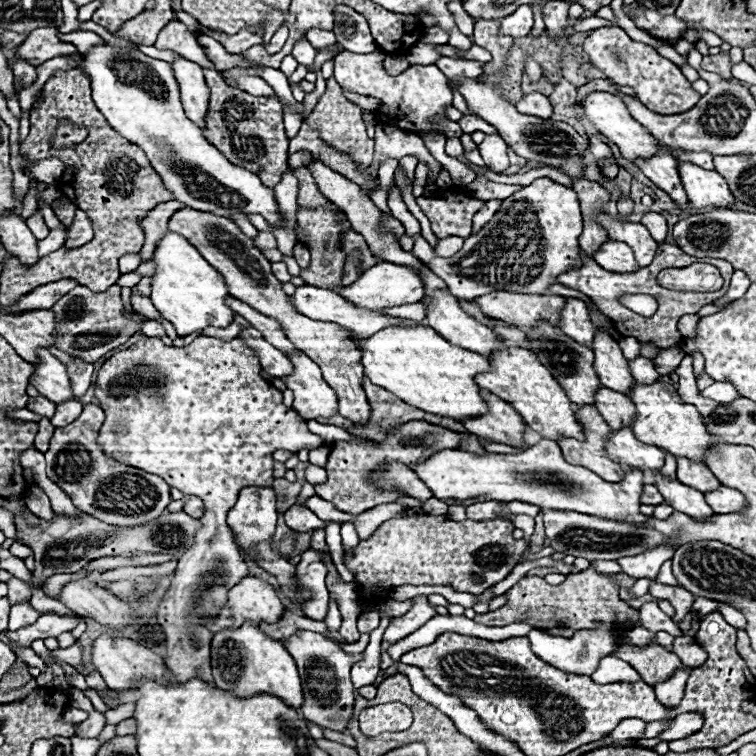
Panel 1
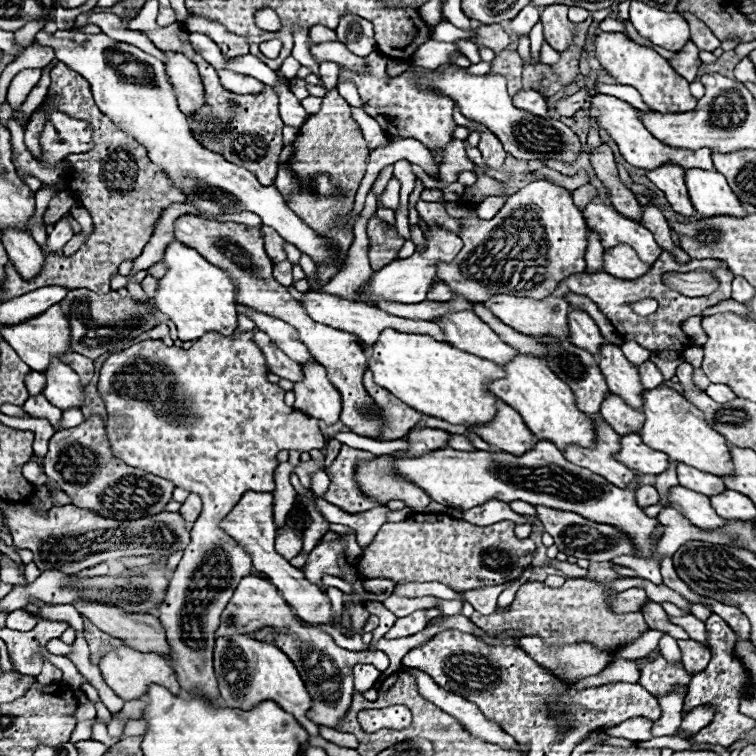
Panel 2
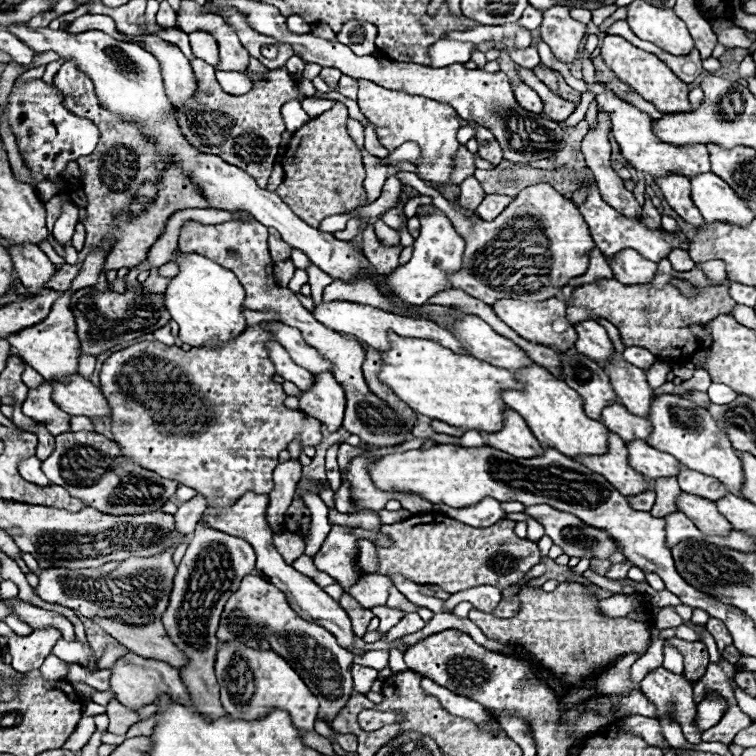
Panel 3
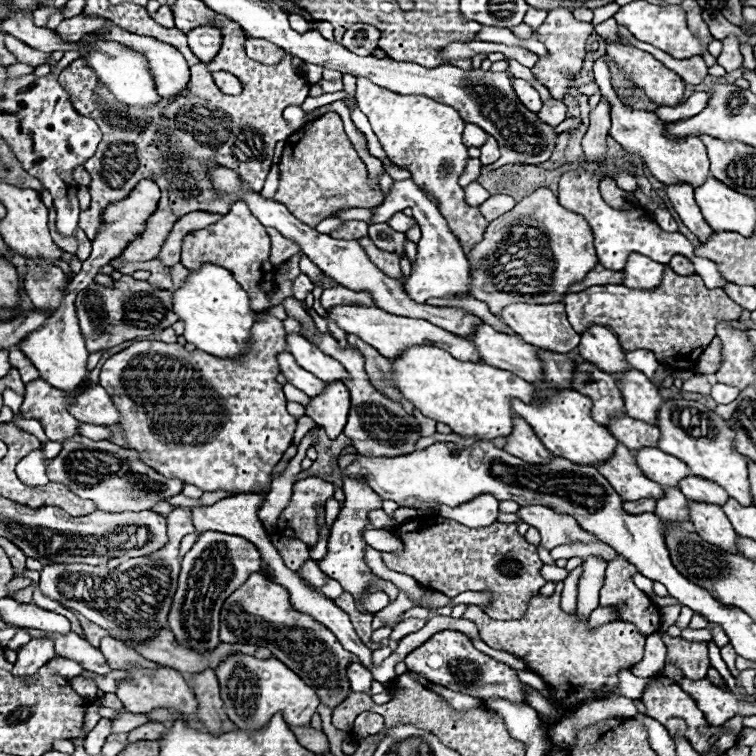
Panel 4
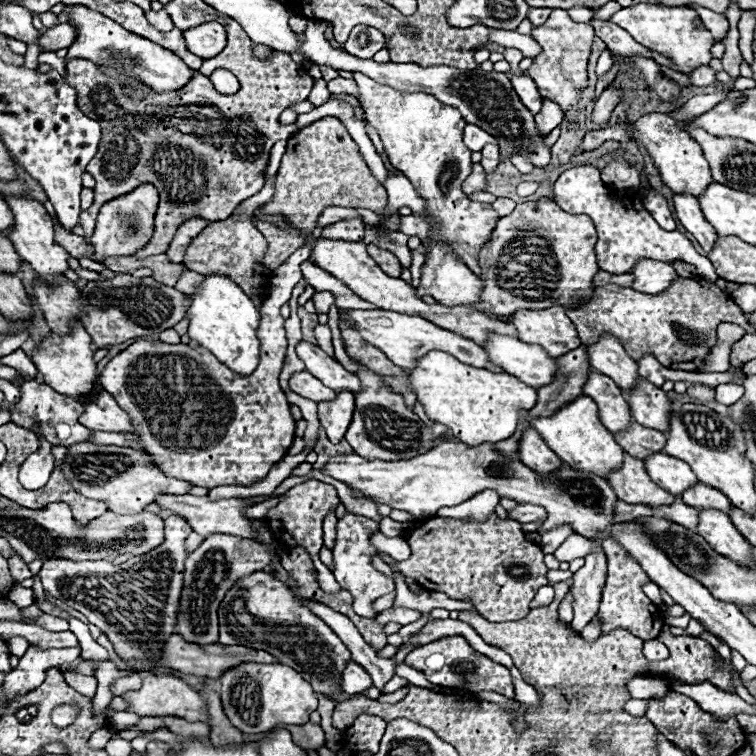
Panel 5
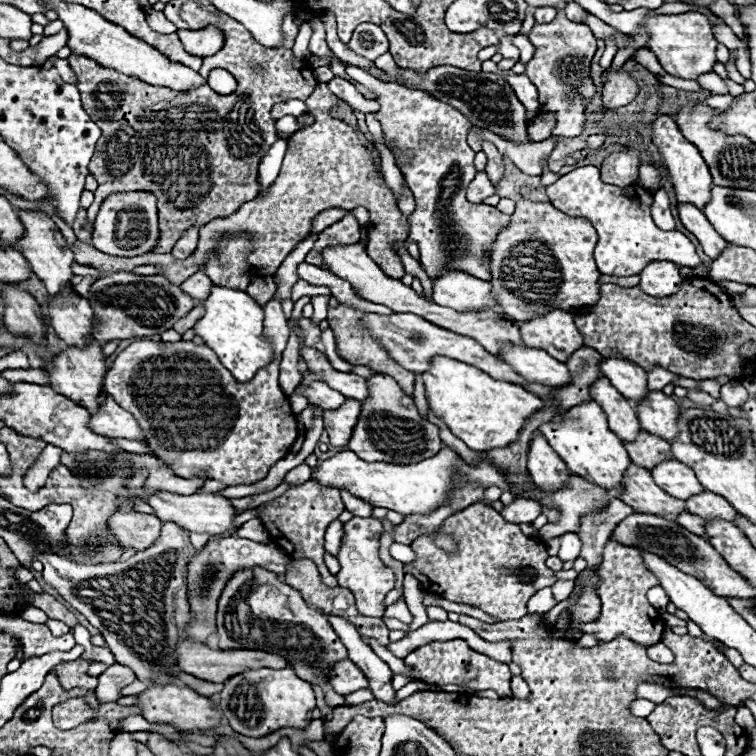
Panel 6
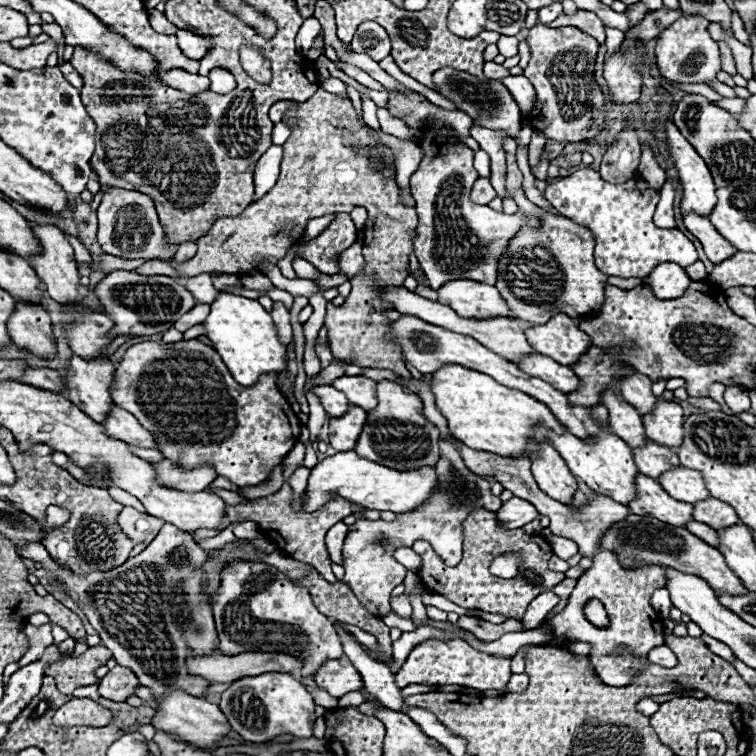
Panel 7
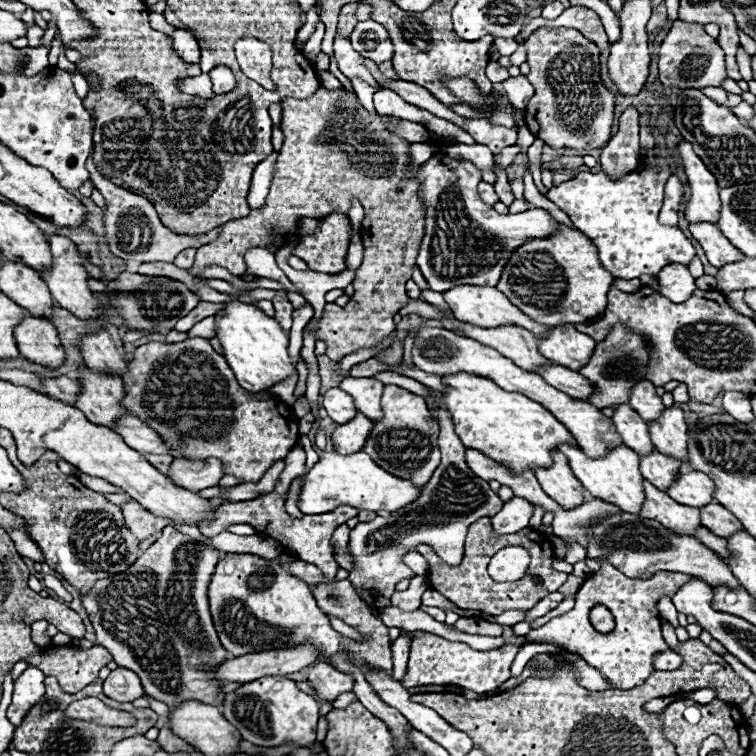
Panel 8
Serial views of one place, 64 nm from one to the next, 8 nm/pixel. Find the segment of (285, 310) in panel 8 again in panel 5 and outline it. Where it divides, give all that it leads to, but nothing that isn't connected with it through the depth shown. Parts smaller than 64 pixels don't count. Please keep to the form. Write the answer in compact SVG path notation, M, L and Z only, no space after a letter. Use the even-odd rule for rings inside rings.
M272 292L264 304L262 304L262 320L258 326L258 338L260 338L260 364L258 368L248 374L248 376L240 376L236 372L232 372L228 366L224 366L222 362L218 362L208 350L204 348L188 348L188 344L164 344L160 340L152 342L152 340L140 340L134 342L132 346L128 346L126 350L122 350L118 356L114 356L106 368L102 370L98 382L104 390L108 390L114 400L118 402L118 406L128 412L132 428L134 428L134 436L136 436L136 444L152 458L152 462L170 478L180 478L190 482L192 486L204 486L204 488L216 488L216 486L250 486L254 482L260 482L268 476L268 470L286 456L288 448L292 446L294 440L294 430L296 430L296 420L292 418L290 410L288 410L288 400L278 384L278 374L282 372L282 364L284 364L284 356L286 356L286 332L284 332L284 318L280 316L280 306L286 302L286 296L282 292Z

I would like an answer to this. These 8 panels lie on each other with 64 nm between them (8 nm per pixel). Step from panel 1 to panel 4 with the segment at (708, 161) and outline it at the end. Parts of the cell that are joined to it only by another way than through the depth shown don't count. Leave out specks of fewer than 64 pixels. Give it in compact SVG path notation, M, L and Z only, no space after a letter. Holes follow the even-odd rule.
M600 57L593 66L595 82L600 87L602 98L610 102L610 114L612 114L612 128L610 136L628 152L640 158L642 164L656 176L660 182L688 182L692 186L700 186L704 178L710 174L710 162L706 156L706 146L700 138L686 138L686 140L668 140L664 134L664 122L656 118L656 114L646 110L634 110L620 102L614 88L610 83L609 65L604 57Z

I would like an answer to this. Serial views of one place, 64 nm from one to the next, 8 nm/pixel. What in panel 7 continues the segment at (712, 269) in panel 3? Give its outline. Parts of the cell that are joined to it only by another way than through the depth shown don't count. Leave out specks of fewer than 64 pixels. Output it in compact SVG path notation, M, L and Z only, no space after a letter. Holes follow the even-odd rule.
M582 168L546 188L546 200L564 216L588 226L596 238L594 258L596 266L618 278L644 278L652 266L660 262L674 262L682 268L698 260L694 244L680 230L662 230L654 226L652 214L658 202L658 192L650 188L640 176L624 184L610 184L592 168Z

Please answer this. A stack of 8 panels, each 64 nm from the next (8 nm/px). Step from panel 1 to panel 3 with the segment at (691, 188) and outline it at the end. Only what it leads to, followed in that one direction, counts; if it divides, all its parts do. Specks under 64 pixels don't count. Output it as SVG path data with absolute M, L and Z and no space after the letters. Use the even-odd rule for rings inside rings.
M714 172L696 174L690 178L690 184L692 200L706 222L722 220L748 226L748 222L754 218L748 202L738 198L736 192Z

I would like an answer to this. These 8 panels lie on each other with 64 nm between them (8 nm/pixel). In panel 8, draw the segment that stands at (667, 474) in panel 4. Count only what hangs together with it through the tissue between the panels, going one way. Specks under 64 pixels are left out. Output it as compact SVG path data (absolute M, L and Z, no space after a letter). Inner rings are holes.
M690 470L690 472L680 472L674 482L670 484L668 488L668 494L684 504L684 506L694 506L694 508L700 508L700 506L706 506L708 502L712 502L712 480L698 472L698 470Z

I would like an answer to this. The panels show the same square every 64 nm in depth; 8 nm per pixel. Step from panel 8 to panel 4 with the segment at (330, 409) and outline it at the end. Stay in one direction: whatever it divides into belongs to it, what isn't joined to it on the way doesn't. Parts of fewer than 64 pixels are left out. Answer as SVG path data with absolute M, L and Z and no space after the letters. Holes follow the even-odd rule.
M280 352L276 356L278 366L280 366L280 374L286 376L286 380L296 386L298 390L302 390L308 396L316 396L320 390L324 390L324 382L320 378L316 378L314 374L310 374L308 370L300 368L290 352Z

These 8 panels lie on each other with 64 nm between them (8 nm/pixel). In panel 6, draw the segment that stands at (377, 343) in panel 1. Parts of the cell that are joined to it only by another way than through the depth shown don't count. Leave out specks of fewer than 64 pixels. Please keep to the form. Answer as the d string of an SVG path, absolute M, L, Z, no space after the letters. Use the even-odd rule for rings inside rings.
M434 356L428 370L422 372L422 380L430 412L434 412L434 416L438 416L454 436L476 452L514 442L524 420L542 408L542 400L524 386L494 380L486 372L448 356Z

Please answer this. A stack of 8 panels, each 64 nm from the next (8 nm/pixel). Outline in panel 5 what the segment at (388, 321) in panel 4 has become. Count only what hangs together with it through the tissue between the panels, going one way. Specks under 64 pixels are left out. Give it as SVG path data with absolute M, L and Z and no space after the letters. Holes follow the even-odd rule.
M346 310L342 314L342 320L360 332L360 336L380 348L396 366L400 368L408 368L412 366L412 362L416 362L416 358L420 358L420 354L426 354L428 350L444 350L448 354L452 354L454 358L458 358L460 362L468 362L472 366L488 366L488 370L502 370L500 366L494 366L486 352L482 350L480 344L462 338L450 330L444 330L420 316L406 316L406 314L396 314L396 312L388 312L388 310Z

